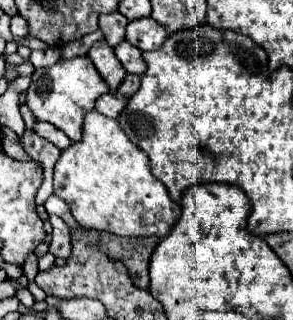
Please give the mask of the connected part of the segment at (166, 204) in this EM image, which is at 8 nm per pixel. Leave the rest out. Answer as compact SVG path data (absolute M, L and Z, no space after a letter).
M97 110L85 114L81 142L73 142L61 152L55 164L55 194L69 204L81 226L119 236L163 238L181 218L181 206L169 198L167 188L151 174L143 150L125 136L117 120Z

